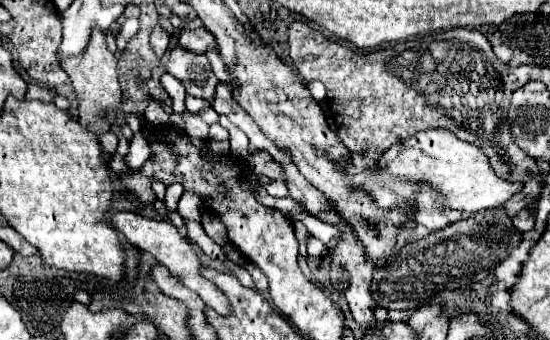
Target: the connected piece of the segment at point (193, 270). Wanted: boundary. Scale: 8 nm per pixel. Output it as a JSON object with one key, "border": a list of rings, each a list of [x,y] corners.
{"border":[[[115,212],[115,214],[111,216],[111,224],[113,224],[133,246],[137,246],[137,248],[143,250],[143,252],[149,252],[153,258],[157,258],[159,264],[167,266],[169,272],[171,272],[177,280],[181,280],[183,286],[187,286],[189,290],[197,292],[197,294],[201,296],[201,300],[203,300],[209,308],[217,310],[219,314],[229,314],[229,302],[227,302],[227,298],[225,298],[207,278],[201,276],[201,272],[199,272],[199,270],[201,270],[201,262],[197,260],[193,246],[183,238],[183,232],[181,232],[179,228],[175,228],[175,226],[169,224],[169,222],[149,220],[149,218],[145,218],[145,216],[135,214],[135,212]]]}

